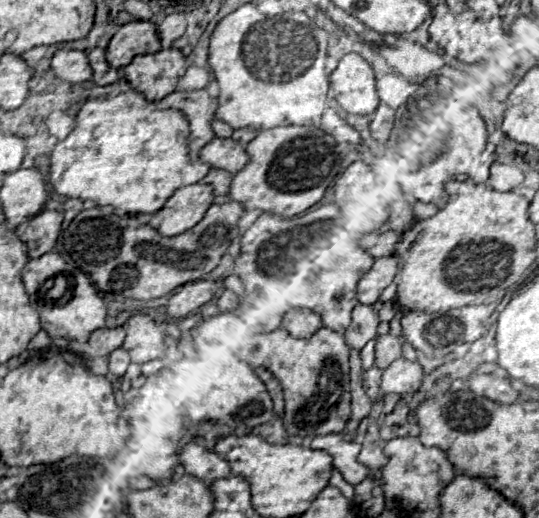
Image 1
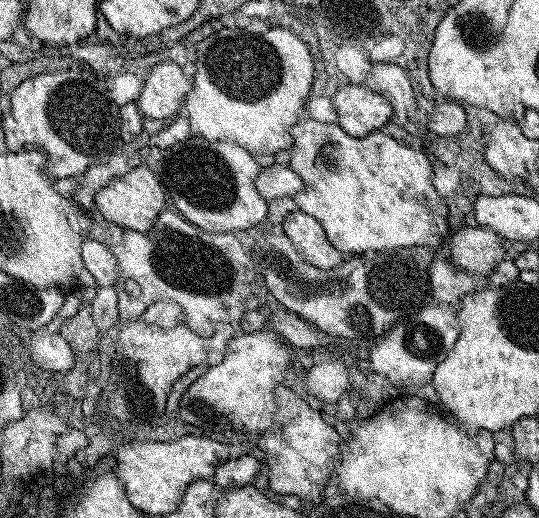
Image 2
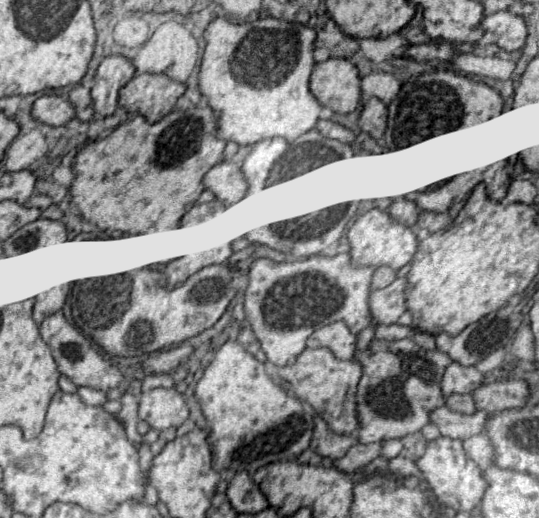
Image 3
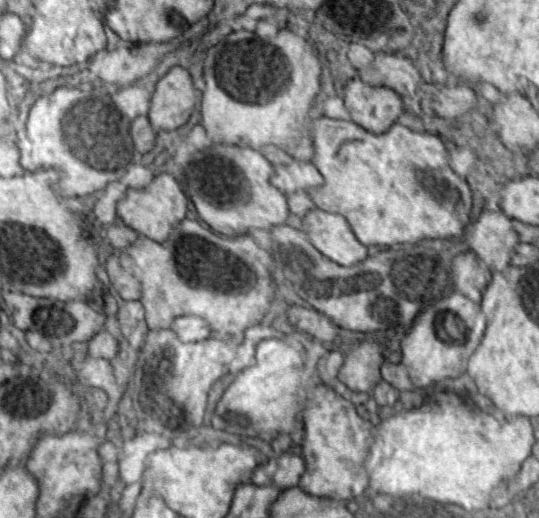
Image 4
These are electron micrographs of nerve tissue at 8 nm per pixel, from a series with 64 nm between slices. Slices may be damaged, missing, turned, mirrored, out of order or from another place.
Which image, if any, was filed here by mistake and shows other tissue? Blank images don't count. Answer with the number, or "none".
none

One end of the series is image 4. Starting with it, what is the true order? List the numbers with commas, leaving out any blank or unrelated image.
4, 1, 2, 3

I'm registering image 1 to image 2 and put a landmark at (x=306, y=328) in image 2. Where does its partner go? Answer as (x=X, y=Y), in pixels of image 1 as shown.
(x=172, y=296)

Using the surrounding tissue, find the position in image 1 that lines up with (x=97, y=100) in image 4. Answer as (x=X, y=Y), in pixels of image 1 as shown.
(x=433, y=94)

